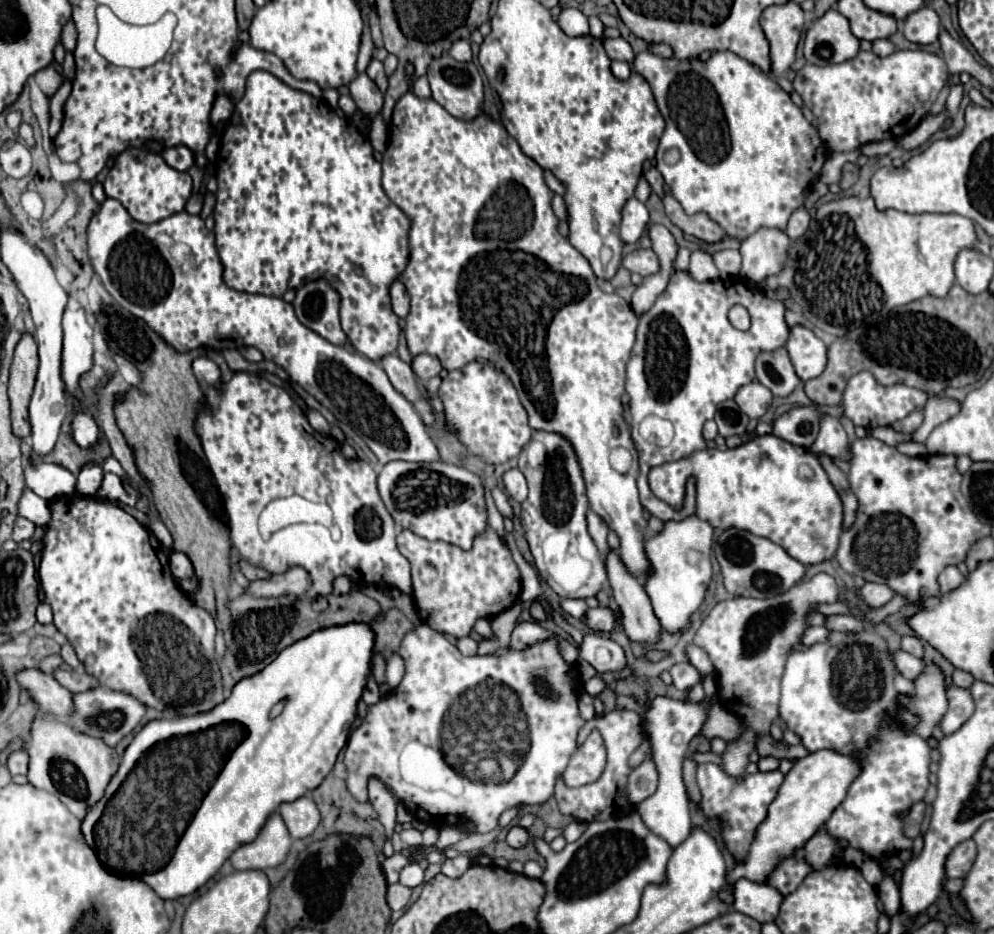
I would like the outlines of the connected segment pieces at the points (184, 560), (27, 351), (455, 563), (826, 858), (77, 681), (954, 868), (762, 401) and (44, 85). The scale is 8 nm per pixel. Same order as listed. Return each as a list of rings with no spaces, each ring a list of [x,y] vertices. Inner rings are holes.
[[[173,553],[171,559],[169,559],[169,563],[171,563],[171,571],[173,571],[179,579],[189,577],[189,579],[197,581],[197,575],[195,575],[193,563],[189,561],[189,557],[187,557],[185,553]]]
[[[25,333],[15,347],[11,375],[9,375],[11,423],[13,423],[13,433],[17,437],[29,437],[29,433],[31,433],[27,407],[29,407],[29,401],[33,395],[37,367],[39,367],[37,341],[31,333]]]
[[[493,529],[475,539],[471,551],[441,541],[431,543],[413,531],[401,531],[397,535],[397,545],[411,565],[413,601],[419,609],[419,619],[435,631],[457,639],[465,637],[471,633],[477,619],[493,619],[501,611],[513,607],[519,599],[519,569],[509,547]]]
[[[819,829],[805,845],[807,865],[813,871],[819,871],[819,869],[827,867],[831,857],[833,857],[833,851],[835,851],[835,841],[825,833],[825,829]]]
[[[55,669],[53,671],[53,677],[63,685],[63,687],[67,687],[69,691],[87,691],[87,689],[93,689],[93,687],[97,687],[99,683],[97,683],[97,679],[95,677],[91,677],[89,673],[85,673],[85,671],[81,671],[81,669],[73,669],[73,671],[65,671],[65,669]]]
[[[973,839],[957,843],[945,859],[945,877],[947,879],[961,879],[971,869],[977,857],[977,847]]]
[[[751,381],[749,385],[741,387],[735,395],[735,403],[739,403],[739,409],[751,419],[759,419],[771,407],[771,401],[773,393],[759,381]]]
[[[53,61],[49,67],[45,67],[45,69],[41,69],[39,73],[35,73],[35,81],[37,81],[37,85],[43,89],[43,93],[45,93],[47,97],[51,97],[51,95],[59,89],[59,85],[63,83],[61,65],[59,65],[57,61]]]

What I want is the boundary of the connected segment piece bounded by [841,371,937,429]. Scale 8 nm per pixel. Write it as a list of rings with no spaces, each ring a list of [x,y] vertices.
[[[861,371],[857,375],[853,375],[847,381],[847,387],[843,391],[841,397],[841,405],[843,405],[843,415],[855,425],[855,427],[865,427],[865,429],[875,429],[875,427],[887,427],[903,417],[907,417],[911,411],[915,409],[923,409],[929,397],[937,397],[933,393],[925,393],[919,391],[915,387],[907,387],[907,385],[881,385],[877,383],[877,379],[869,373],[869,371]]]

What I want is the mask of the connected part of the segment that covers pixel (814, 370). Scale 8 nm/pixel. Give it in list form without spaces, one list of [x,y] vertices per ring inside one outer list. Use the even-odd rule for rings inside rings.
[[[795,325],[785,347],[789,351],[795,373],[803,381],[809,381],[823,373],[827,365],[827,345],[813,329],[805,325]]]

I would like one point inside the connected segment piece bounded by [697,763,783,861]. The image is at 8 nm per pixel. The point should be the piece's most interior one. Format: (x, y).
(741, 805)

